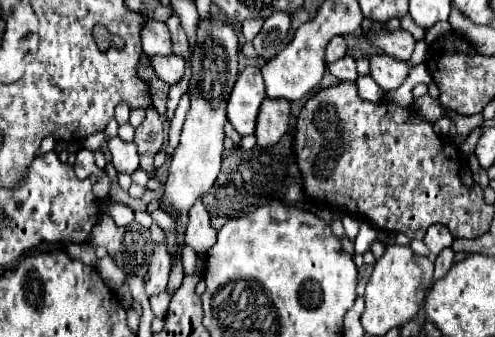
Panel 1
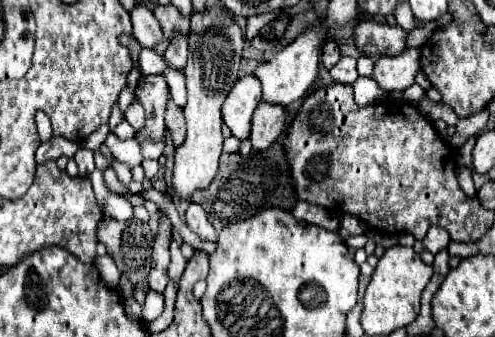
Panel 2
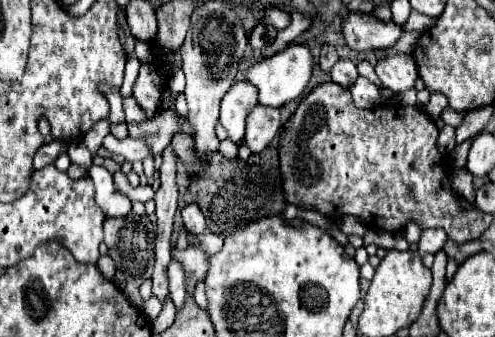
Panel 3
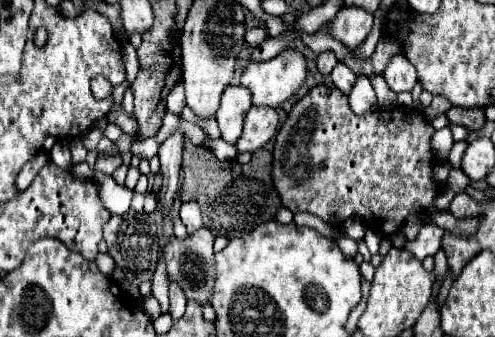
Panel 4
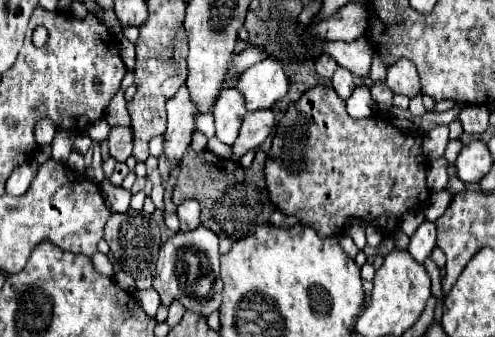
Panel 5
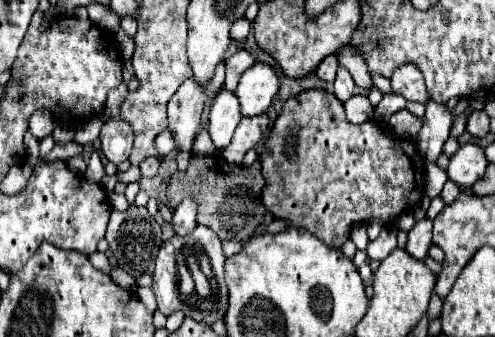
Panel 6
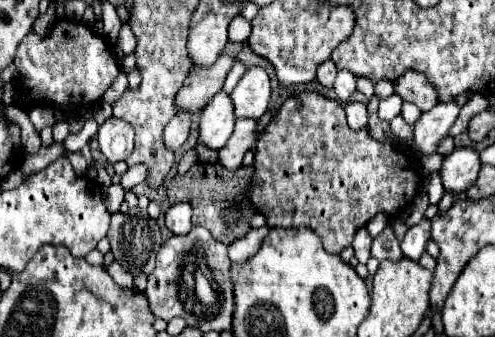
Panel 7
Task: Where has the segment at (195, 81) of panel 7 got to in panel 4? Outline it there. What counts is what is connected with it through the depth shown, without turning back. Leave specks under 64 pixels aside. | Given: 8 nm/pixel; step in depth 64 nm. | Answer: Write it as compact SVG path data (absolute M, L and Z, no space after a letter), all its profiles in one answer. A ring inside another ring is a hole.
M176 84L174 90L168 94L166 98L166 104L168 104L168 112L180 116L182 114L182 108L186 106L186 100L184 100L184 84ZM174 130L170 138L166 138L160 146L158 158L164 174L164 184L160 190L158 204L170 208L176 192L178 192L178 174L180 174L180 162L182 162L182 150L184 150L184 134L182 130Z

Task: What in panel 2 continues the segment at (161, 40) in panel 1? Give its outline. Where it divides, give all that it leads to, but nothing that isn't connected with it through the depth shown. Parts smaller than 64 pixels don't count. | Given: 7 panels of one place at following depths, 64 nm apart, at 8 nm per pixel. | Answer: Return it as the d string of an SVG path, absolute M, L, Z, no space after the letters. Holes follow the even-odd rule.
M136 4L130 12L132 16L132 34L140 42L140 46L154 48L162 40L162 30L152 10L144 4Z

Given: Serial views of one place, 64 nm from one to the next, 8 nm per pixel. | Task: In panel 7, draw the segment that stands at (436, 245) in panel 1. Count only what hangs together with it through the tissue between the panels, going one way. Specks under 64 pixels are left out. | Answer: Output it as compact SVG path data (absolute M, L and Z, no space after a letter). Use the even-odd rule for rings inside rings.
M424 218L420 224L412 226L412 228L406 232L404 240L400 242L404 256L410 258L410 260L418 260L420 254L426 250L426 242L428 242L428 240L430 240L430 220Z

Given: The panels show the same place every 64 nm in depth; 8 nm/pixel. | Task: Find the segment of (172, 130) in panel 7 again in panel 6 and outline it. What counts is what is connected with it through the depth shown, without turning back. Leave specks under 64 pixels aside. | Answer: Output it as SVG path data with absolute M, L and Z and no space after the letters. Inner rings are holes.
M166 128L166 130L156 138L156 148L158 148L158 152L160 152L160 154L164 154L164 156L168 156L168 154L176 148L174 134L172 134L172 130L170 130L170 128Z

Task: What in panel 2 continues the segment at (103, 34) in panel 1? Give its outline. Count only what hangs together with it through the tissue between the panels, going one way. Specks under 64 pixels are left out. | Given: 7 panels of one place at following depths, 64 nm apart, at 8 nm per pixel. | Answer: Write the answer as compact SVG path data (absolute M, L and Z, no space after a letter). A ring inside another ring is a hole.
M123 34L119 37L119 42L121 45L127 47L130 50L132 59L134 61L134 65L140 68L138 64L138 58L139 58L140 50L142 48L139 42L133 36L129 36L126 34Z

